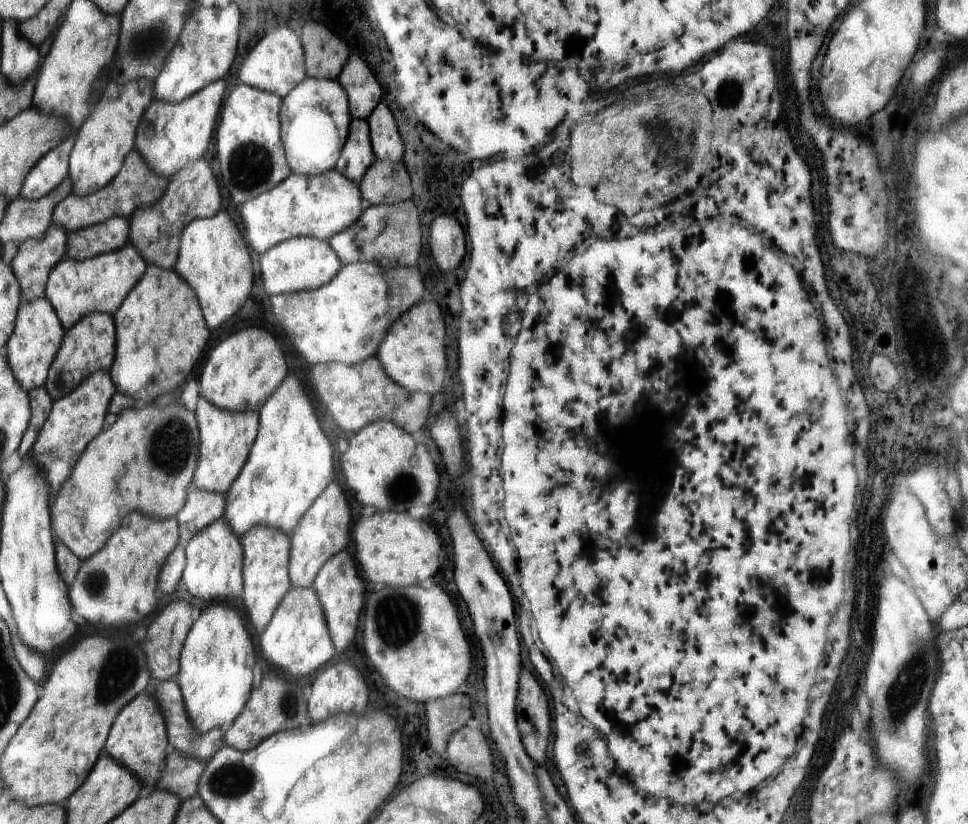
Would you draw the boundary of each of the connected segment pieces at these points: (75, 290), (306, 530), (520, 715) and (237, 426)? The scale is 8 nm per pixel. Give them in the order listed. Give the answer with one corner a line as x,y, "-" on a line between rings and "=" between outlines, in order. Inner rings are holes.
130,243
112,253
81,261
70,257
64,258
64,262
60,261
60,266
56,266
56,274
52,274
52,282
47,282
47,299
58,312
64,328
72,329
92,312
109,315
118,312
125,296
144,276
147,265
147,261
=
334,481
304,513
290,536
288,570
294,587
314,587
316,575
322,566
335,554
348,548
348,536
351,536
352,529
350,526
353,524
353,521
350,522
350,510
348,510
346,498
344,498
340,486
=
522,670
516,705
517,727
528,756
538,766
546,764
546,748
550,742
550,708
538,680
=
203,396
198,398
195,410
201,445
193,476
194,486
205,493
218,493
225,496
230,485
243,469
250,449
256,440
259,431
259,413
257,411
229,413
226,410
220,410

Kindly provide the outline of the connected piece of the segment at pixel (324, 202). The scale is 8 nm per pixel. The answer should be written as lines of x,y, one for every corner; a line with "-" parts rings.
336,169
318,176
290,174
272,190
267,190
241,208
250,248
262,256
278,242
294,237
314,237
328,240
333,234
348,228
362,214
359,185
349,181

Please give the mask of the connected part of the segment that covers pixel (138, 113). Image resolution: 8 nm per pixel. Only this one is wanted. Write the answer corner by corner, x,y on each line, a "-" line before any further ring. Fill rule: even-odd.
147,78
136,79
126,85
109,80
107,88
99,98
99,102
96,102
94,110
79,128
78,138
69,156
68,178
70,178
74,186
72,192
74,196
84,198
98,189
103,189
120,172
124,159
135,148
139,122
142,120
147,106
154,100
154,94
154,82

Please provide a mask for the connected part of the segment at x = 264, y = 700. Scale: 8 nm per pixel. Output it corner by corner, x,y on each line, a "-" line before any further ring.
268,672
263,675
259,688
254,688
249,694
244,710
232,723
232,726
223,734
224,744
230,745
236,750
246,752
256,748
264,739
280,731
294,730
310,725
313,720
307,709
308,699
302,694
302,688
292,682
290,678
284,678
282,674

